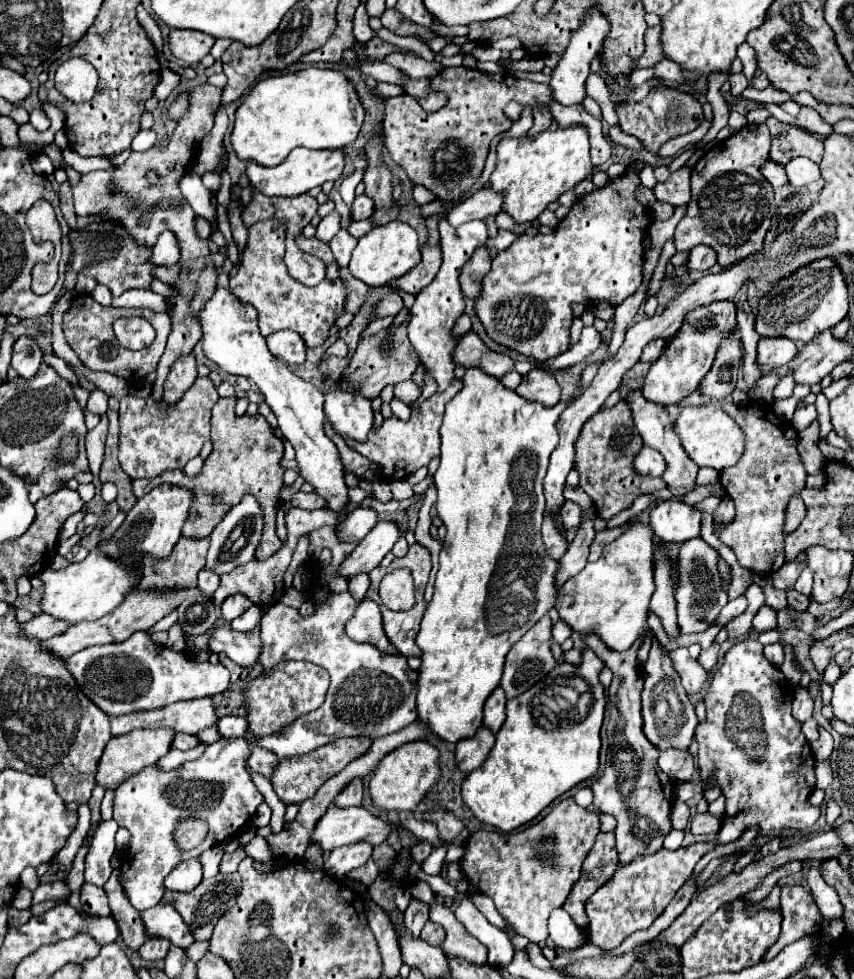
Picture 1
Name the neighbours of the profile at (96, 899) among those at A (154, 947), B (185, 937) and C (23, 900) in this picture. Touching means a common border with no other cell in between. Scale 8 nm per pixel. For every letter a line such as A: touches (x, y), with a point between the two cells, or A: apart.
A: apart
B: apart
C: apart

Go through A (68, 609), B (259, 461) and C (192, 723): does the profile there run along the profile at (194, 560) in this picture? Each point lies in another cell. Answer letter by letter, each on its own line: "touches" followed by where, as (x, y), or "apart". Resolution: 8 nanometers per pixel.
A: touches (140, 578)
B: touches (194, 538)
C: apart

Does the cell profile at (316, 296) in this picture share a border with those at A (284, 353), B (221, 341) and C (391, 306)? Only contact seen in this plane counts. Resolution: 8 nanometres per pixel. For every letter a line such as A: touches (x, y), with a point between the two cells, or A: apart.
A: touches (293, 331)
B: touches (249, 305)
C: apart

